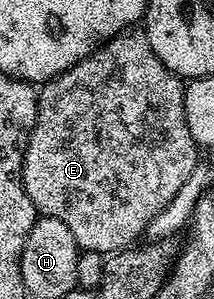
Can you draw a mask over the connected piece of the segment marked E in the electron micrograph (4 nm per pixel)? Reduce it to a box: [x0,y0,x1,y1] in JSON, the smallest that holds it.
[22,28,198,256]

